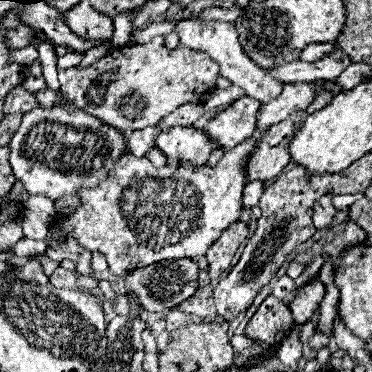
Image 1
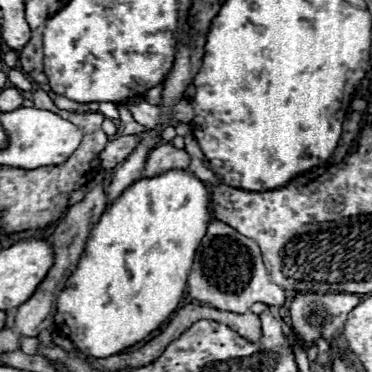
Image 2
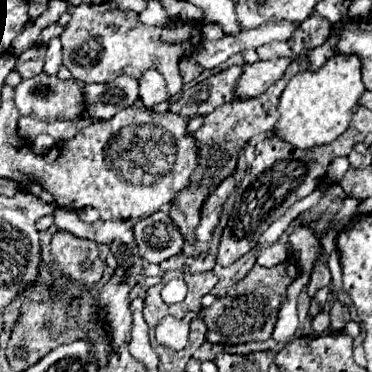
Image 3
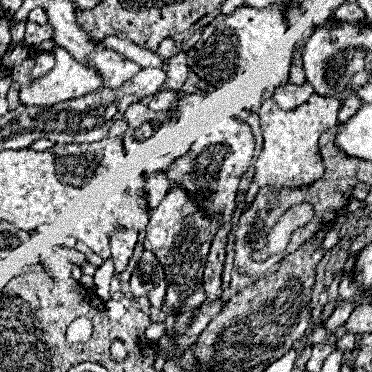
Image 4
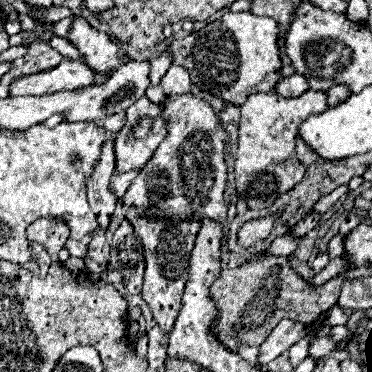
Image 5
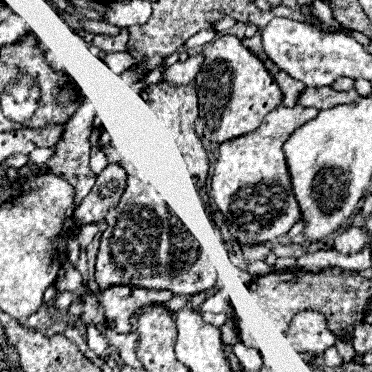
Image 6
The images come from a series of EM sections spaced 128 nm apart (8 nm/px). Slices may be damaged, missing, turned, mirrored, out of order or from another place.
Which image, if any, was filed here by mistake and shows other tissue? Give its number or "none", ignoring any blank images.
2

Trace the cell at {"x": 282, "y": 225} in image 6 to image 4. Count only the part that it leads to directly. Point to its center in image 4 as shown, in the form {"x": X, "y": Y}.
{"x": 291, "y": 158}

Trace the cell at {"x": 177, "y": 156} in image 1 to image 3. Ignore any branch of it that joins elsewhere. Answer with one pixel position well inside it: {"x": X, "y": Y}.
{"x": 153, "y": 88}

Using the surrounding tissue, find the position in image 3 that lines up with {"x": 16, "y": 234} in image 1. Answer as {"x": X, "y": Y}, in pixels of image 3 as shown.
{"x": 11, "y": 180}

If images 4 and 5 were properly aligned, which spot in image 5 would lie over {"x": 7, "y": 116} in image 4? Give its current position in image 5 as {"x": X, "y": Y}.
{"x": 9, "y": 97}

